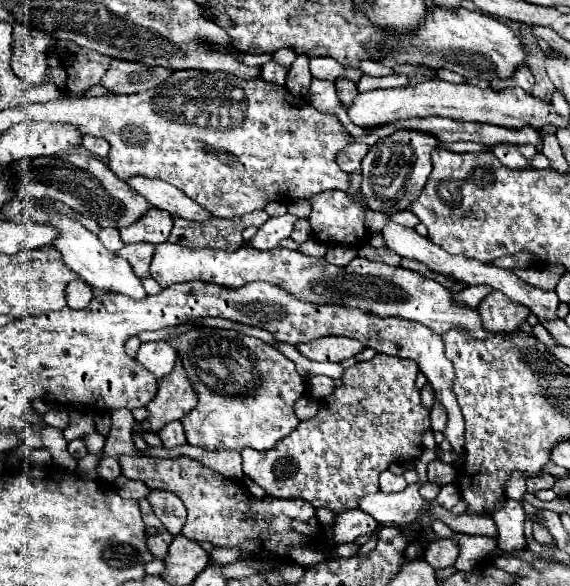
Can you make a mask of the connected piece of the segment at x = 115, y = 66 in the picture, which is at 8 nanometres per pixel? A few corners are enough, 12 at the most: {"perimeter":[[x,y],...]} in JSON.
{"perimeter":[[112,60],[100,86],[114,94],[154,88],[172,70]]}

